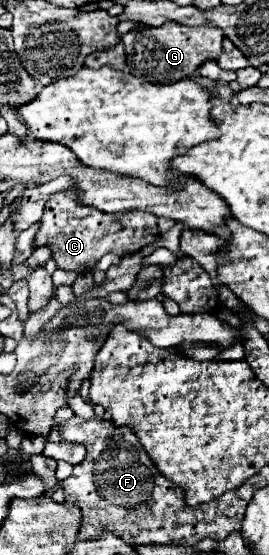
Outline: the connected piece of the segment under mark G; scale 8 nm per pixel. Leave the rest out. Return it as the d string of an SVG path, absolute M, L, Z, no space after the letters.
M164 22L158 28L140 28L122 36L122 44L126 50L128 72L144 82L170 84L194 74L204 62L218 60L222 54L224 34L220 28L212 26L182 26L176 22Z

